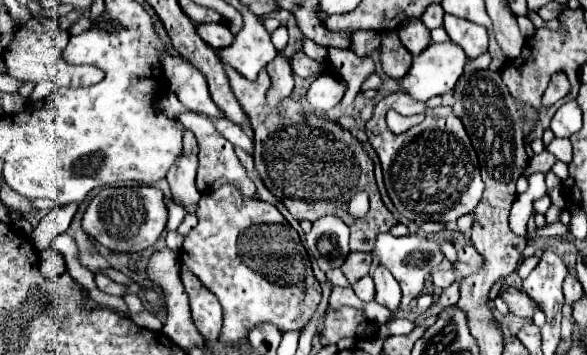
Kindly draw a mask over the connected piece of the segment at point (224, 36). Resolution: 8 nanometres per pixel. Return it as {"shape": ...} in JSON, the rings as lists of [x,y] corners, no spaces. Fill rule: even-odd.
{"shape":[[[222,22],[220,24],[200,24],[196,28],[198,28],[198,34],[204,38],[204,42],[208,42],[214,50],[222,50],[234,40],[234,34]]]}

